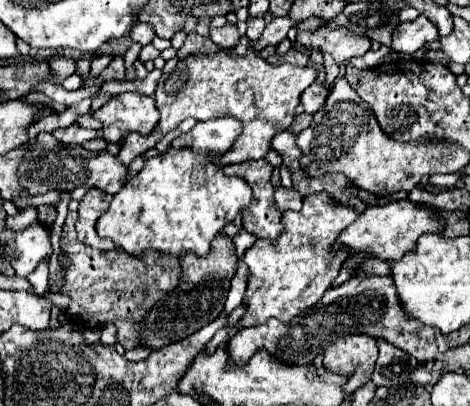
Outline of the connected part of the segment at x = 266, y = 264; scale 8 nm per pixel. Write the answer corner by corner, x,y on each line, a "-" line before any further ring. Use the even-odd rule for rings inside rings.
325,191
307,195
303,199
301,211
285,211
285,231
281,233
281,237
277,241
257,239
253,247
243,255
243,261
247,263
251,275
243,299
243,303
247,305
247,313
243,315
241,325
259,325
271,317
277,317
279,321
287,323
303,309
315,305
331,287
331,283
339,275
343,261
349,257
347,247
341,245
339,251
333,251
333,243
337,241
337,235
359,215
361,211
337,203

